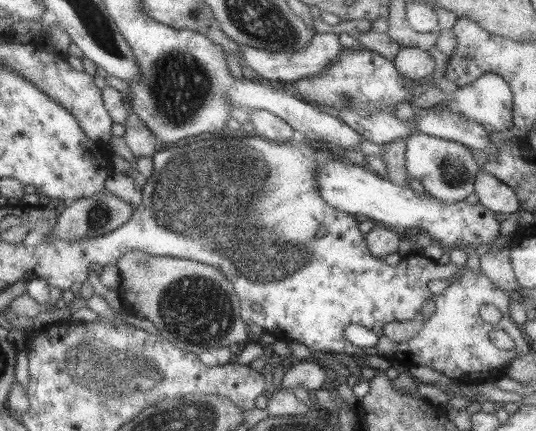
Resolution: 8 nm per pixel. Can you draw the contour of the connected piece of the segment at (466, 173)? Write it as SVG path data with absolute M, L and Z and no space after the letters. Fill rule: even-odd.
M413 132L405 138L405 174L419 180L431 196L453 203L465 201L474 192L473 182L481 169L476 163L469 148L452 140L432 137L421 132Z

